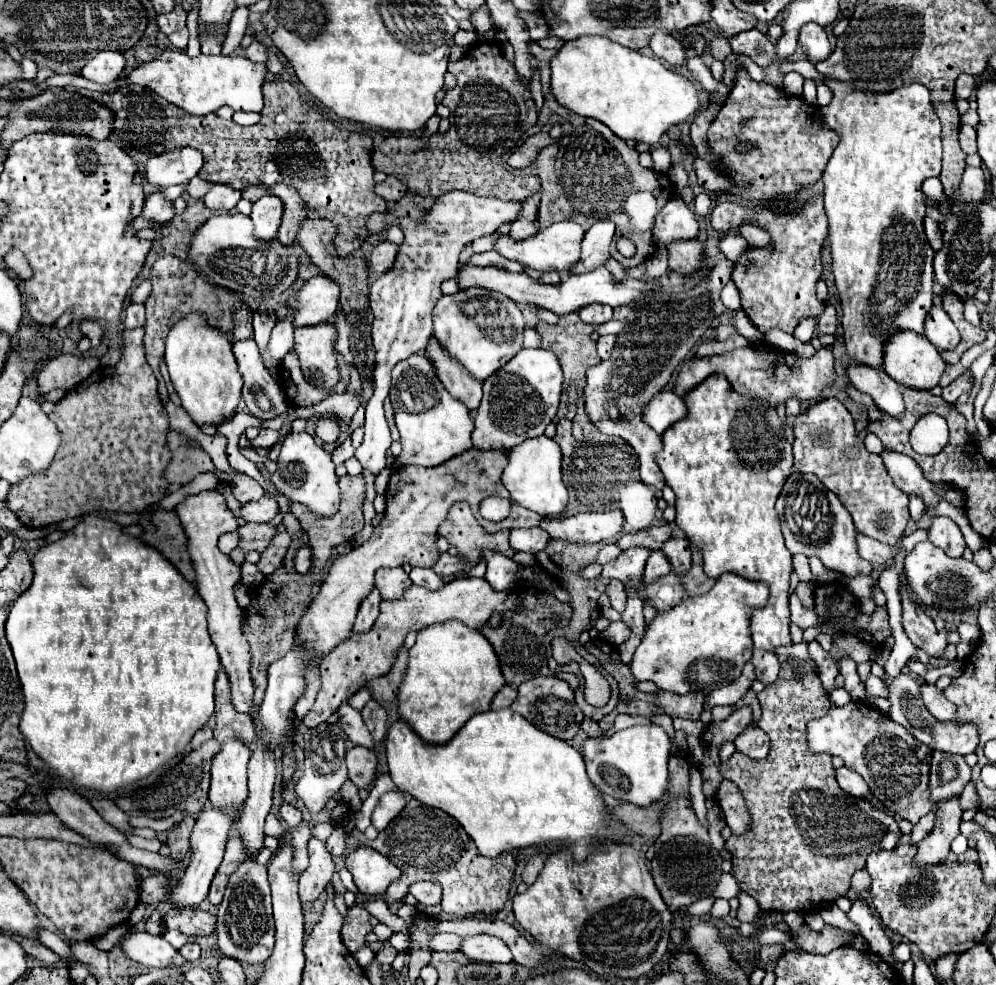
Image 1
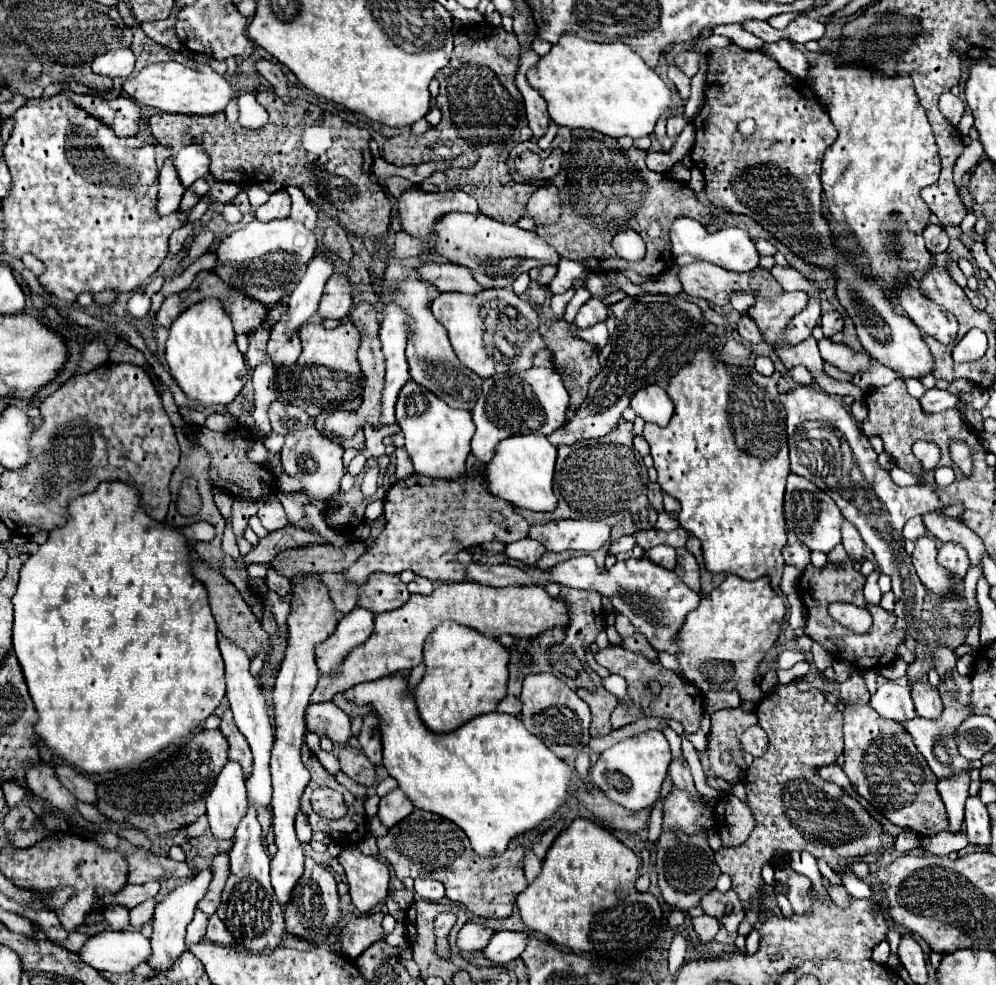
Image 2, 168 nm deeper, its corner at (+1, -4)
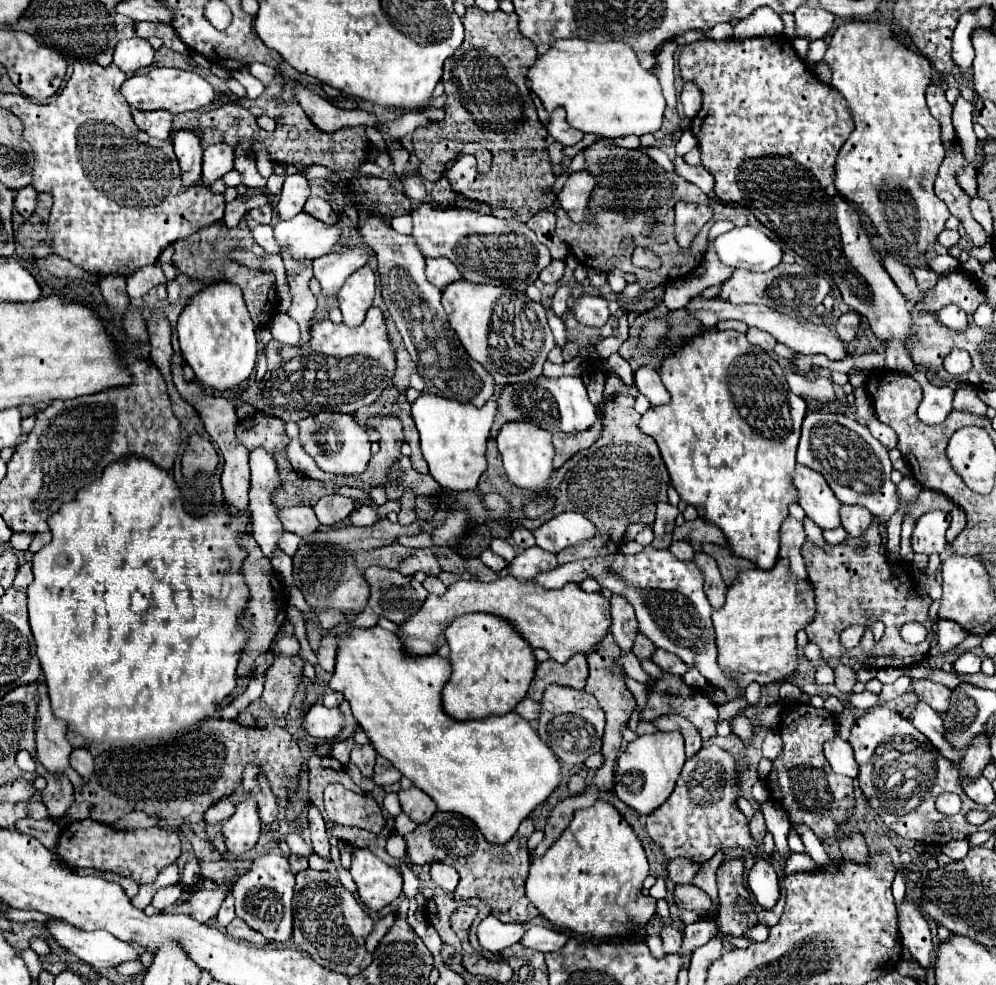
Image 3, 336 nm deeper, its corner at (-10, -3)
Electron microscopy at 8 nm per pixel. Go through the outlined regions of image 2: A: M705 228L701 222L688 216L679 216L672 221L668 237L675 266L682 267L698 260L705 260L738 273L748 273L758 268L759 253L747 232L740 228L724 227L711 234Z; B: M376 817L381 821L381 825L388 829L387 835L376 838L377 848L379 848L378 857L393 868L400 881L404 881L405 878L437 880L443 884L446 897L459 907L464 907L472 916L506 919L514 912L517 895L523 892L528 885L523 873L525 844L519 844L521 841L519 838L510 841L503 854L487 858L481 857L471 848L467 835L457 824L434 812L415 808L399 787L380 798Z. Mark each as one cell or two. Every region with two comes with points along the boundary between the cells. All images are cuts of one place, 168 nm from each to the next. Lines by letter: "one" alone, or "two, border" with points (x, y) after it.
A: one
B: two, border (414, 807), (404, 818), (387, 828)

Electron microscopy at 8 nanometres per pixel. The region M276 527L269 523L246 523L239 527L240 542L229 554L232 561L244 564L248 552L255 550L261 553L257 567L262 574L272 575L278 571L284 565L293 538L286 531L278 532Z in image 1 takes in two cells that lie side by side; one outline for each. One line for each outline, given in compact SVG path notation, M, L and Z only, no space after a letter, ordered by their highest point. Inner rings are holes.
M246 523L239 527L240 542L229 554L232 561L241 565L244 564L248 552L255 550L265 553L266 548L269 548L270 541L274 536L279 535L276 527L276 525L269 523Z
M279 532L279 535L274 536L270 541L269 548L266 548L265 553L261 553L260 562L257 564L259 571L264 575L272 575L273 572L283 567L286 552L288 547L291 545L290 534L287 532Z

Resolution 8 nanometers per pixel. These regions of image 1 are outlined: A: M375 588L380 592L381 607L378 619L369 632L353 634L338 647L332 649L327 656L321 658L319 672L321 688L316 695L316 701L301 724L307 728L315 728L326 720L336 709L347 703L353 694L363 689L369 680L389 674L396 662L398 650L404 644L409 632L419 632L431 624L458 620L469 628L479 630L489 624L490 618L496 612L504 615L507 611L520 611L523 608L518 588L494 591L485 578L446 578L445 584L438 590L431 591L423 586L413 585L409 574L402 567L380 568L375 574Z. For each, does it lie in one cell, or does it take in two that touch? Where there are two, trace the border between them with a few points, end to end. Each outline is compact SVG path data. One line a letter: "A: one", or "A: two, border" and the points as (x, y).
A: two, border (412, 584), (400, 598), (381, 601)

